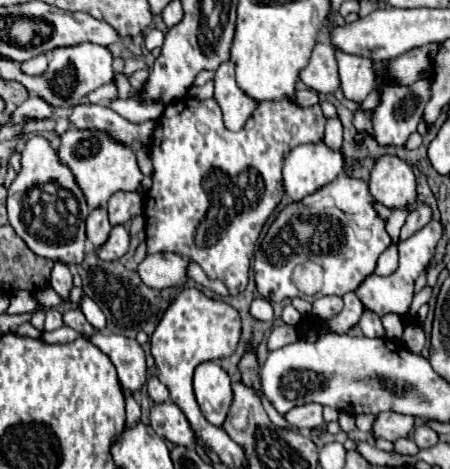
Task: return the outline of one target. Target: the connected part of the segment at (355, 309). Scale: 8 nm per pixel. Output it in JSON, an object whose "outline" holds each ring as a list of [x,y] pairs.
{"outline":[[[348,292],[344,294],[344,310],[338,316],[326,320],[326,328],[334,334],[348,334],[354,330],[360,316],[362,316],[362,302],[354,292]]]}

